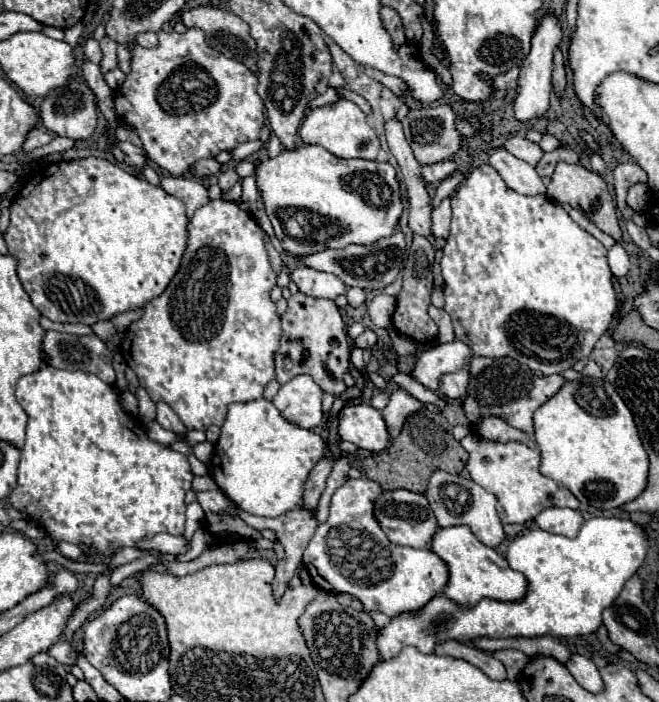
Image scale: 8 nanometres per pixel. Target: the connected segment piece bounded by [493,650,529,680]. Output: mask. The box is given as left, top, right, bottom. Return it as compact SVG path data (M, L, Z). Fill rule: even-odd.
M497 650L497 652L493 652L493 656L505 664L509 680L517 680L519 674L521 674L521 670L529 662L529 656L523 654L523 652L519 652L519 650Z

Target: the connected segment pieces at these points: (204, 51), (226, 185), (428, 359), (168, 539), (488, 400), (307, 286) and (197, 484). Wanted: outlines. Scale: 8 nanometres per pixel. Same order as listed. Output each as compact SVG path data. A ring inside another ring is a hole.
M187 28L183 34L159 30L157 36L159 42L151 48L131 44L131 72L115 96L117 114L137 130L149 160L173 176L189 176L197 160L215 158L223 150L233 150L237 144L257 140L265 124L265 106L257 94L257 76L245 64L213 52L205 40L205 32L199 28Z
M229 168L229 170L225 170L225 172L219 174L219 186L221 186L223 190L229 190L237 180L239 180L239 176L237 176L235 168Z
M453 340L453 344L451 342L437 344L419 356L413 376L425 388L437 392L441 376L457 372L459 368L467 366L471 362L471 356L473 356L471 348L465 346L461 340Z
M155 534L151 540L141 540L137 544L137 548L141 550L149 550L149 548L155 548L155 550L161 550L161 552L169 552L169 554L185 554L191 544L185 540L185 536L171 536L171 534Z
M473 356L473 362L469 364L471 370L471 382L467 396L463 400L463 410L469 422L479 422L481 416L497 414L511 426L533 434L533 412L545 404L553 394L559 392L559 388L567 382L563 376L537 376L529 366L519 364L513 358L485 358L485 356Z
M297 268L291 272L291 280L299 286L303 294L315 298L337 298L349 290L349 286L329 272L319 272L313 268Z
M195 476L195 478L193 478L191 488L193 488L195 492L203 492L203 490L217 490L215 482L213 482L209 476Z

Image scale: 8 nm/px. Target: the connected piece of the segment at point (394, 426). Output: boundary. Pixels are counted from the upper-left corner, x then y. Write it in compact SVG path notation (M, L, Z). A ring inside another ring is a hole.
M395 390L391 394L391 400L387 404L385 410L381 410L385 422L387 422L387 428L389 428L389 434L391 438L397 438L397 434L401 432L403 428L403 422L409 414L417 412L419 408L423 408L423 402L419 402L415 396L411 396L407 390Z

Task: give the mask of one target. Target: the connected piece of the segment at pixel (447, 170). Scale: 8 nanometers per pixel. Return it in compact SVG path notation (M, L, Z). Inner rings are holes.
M443 160L443 162L437 162L437 164L423 166L421 174L423 174L425 182L429 184L429 182L441 182L441 180L445 180L455 170L457 170L457 164L453 160Z

